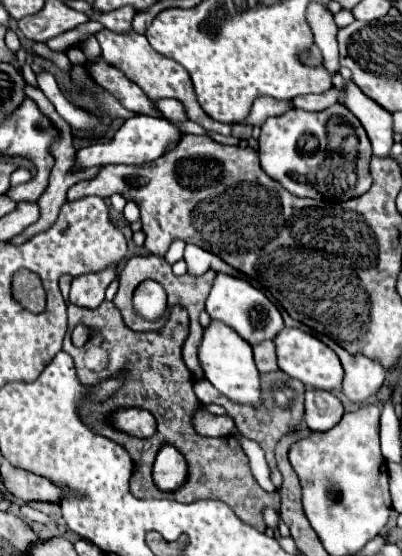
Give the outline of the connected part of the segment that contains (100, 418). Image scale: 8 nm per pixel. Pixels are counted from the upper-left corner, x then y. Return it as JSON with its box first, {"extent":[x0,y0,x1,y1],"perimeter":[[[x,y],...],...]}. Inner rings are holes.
{"extent":[62,300,280,532],"perimeter":[[[104,300],[96,310],[68,304],[68,332],[72,332],[78,324],[90,328],[90,340],[82,348],[76,348],[68,334],[62,346],[74,358],[78,378],[86,384],[94,384],[120,370],[126,370],[126,376],[128,376],[128,382],[116,392],[114,398],[106,400],[104,404],[96,404],[96,410],[88,410],[88,414],[82,408],[82,418],[92,424],[90,426],[92,430],[96,430],[98,434],[106,438],[116,440],[130,452],[134,460],[134,476],[130,480],[130,492],[136,498],[144,498],[144,500],[160,500],[160,498],[172,498],[178,502],[196,502],[196,500],[208,500],[208,498],[222,500],[236,512],[236,516],[242,522],[254,526],[260,532],[266,532],[262,510],[264,508],[274,508],[276,512],[280,510],[278,490],[264,492],[258,486],[258,482],[254,480],[250,472],[248,456],[242,450],[236,436],[230,434],[230,436],[220,436],[220,438],[208,438],[208,436],[196,434],[192,426],[192,416],[196,412],[196,406],[200,406],[200,400],[194,394],[194,376],[182,360],[182,346],[190,332],[188,312],[182,306],[172,306],[170,320],[160,332],[134,332],[126,328],[118,308],[108,300]],[[126,406],[144,408],[152,412],[152,416],[156,416],[156,422],[158,422],[156,436],[148,440],[140,440],[114,428],[110,424],[112,412],[126,408]],[[158,442],[172,442],[174,446],[178,446],[178,450],[182,450],[182,454],[190,462],[190,478],[180,490],[170,492],[170,494],[160,492],[154,486],[152,476],[150,476],[154,456],[158,452]]]}

